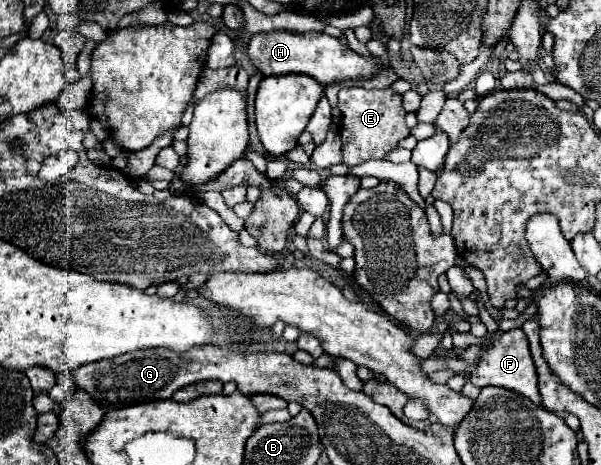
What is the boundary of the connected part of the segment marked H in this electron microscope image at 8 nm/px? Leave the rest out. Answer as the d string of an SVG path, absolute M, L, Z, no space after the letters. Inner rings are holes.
M269 31L269 33L255 33L247 45L247 55L255 63L255 67L263 75L287 75L287 73L305 73L317 79L321 85L329 85L331 81L343 81L343 79L359 79L359 77L371 77L379 73L381 69L377 63L381 63L377 57L365 59L363 55L343 47L339 39L307 31Z

